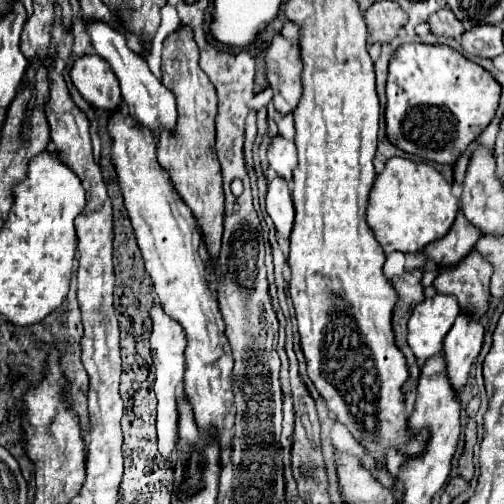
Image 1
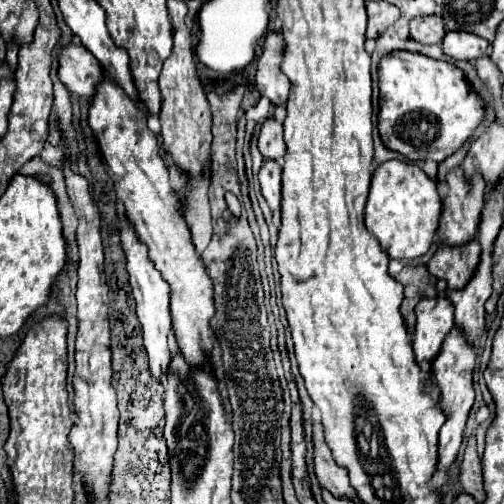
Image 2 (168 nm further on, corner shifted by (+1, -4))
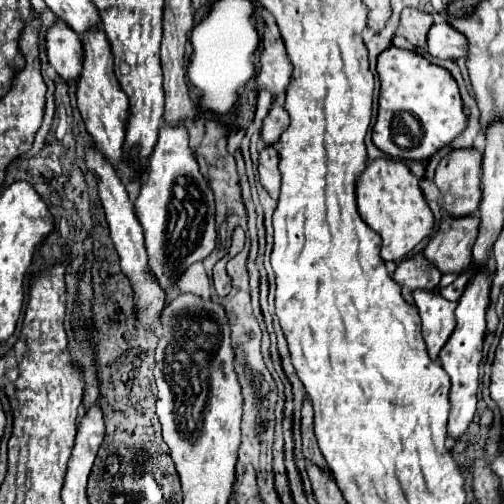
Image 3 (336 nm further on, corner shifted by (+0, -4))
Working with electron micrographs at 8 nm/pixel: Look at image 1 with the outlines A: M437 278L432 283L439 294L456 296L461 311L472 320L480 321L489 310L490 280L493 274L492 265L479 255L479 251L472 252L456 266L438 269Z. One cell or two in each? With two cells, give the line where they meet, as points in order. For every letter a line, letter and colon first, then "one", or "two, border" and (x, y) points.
A: one

